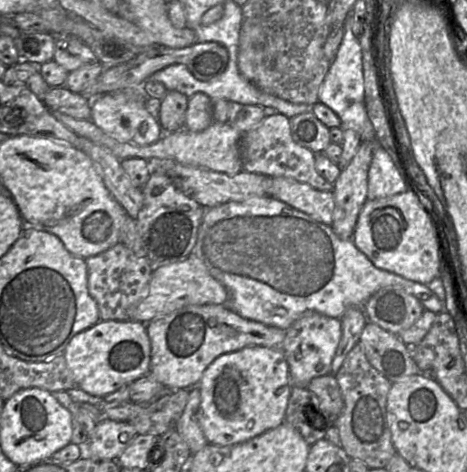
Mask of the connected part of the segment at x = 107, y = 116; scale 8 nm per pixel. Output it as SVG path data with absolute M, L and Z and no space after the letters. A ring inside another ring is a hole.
M104 94L91 100L91 120L110 137L122 143L148 146L156 143L163 135L157 119L160 101L147 99L143 102L126 94Z

